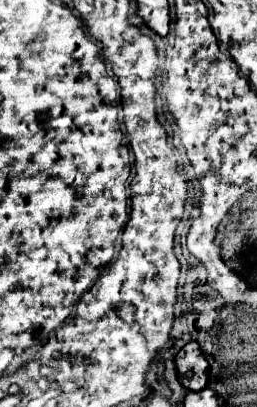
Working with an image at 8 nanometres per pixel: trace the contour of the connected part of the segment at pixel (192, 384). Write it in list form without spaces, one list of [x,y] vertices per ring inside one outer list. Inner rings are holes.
[[[196,341],[186,343],[178,355],[176,355],[176,371],[178,371],[178,381],[186,385],[192,391],[200,391],[206,387],[206,361],[202,357],[202,351]],[[192,371],[192,379],[186,379],[184,373]]]

